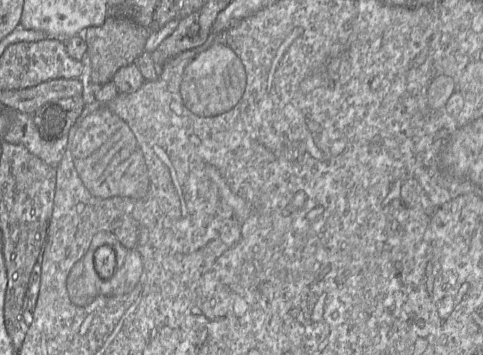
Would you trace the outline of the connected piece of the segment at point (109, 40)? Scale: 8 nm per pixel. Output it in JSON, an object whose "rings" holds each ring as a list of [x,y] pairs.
{"rings":[[[109,16],[102,25],[86,28],[87,54],[91,63],[91,81],[89,86],[83,87],[82,98],[85,105],[96,101],[96,94],[100,88],[111,82],[121,67],[134,63],[145,51],[145,43],[149,34],[148,28],[129,19]]]}

